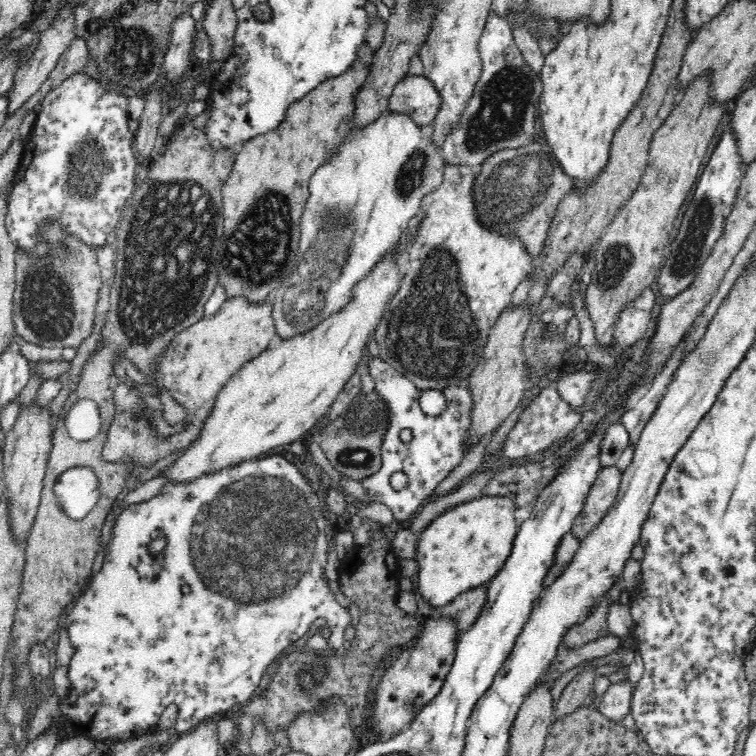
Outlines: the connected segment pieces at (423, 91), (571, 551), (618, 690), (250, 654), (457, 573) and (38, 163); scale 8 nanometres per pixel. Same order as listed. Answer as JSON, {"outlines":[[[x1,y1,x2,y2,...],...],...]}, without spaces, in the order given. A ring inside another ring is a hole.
{"outlines":[[[407,75,393,88,387,112,406,115,419,127,432,124,441,101,424,75]],[[571,528,558,540,558,546,554,548,553,552,554,558,552,558,550,566,546,568,546,575,542,580,542,585,540,585,540,594,532,600,532,606,530,606,530,612,528,612,526,622,528,622,529,616,533,615,533,610,539,607,541,596,544,595,544,592,550,590,551,586,562,578,566,567,569,566,570,561,575,559,579,548,583,545,583,540,584,538,576,536]],[[626,674,624,680,608,684,608,688,600,694,601,702,596,706,610,720,620,721,626,713,630,713,630,696,632,680]],[[281,456,276,458,261,458,238,464,214,475,203,476,187,485,170,485,163,495,156,495,146,502,134,502,115,517,112,542,104,556,100,571,89,580,89,585,78,596,78,600,70,614,64,618,67,637,72,647,72,656,68,662,68,690,60,696,58,702,58,722,52,724,36,739,63,740,68,737,83,736,100,744,114,744,132,736,140,736,156,729,156,724,162,711,169,704,178,706,175,728,179,734,188,732,194,725,218,710,226,710,236,702,244,704,254,695,266,667,291,643,296,642,312,626,322,622,330,647,341,649,344,640,344,630,349,624,348,610,341,607,334,593,327,585,324,570,326,554,330,549,327,539,325,506,308,484,304,474,296,468,296,464,288,462],[158,536,167,537,167,545,156,556,147,553,147,544]],[[480,494,446,510,422,531,417,550,419,569,414,580,428,612,452,602,460,593,486,586,498,576,517,535,517,508,509,496]],[[74,72,70,76,50,88,42,101,41,109,36,112,36,124,28,139,22,143,23,152,20,155,17,170,15,171,15,179,13,180,13,191,10,197,9,204,7,205,7,213,5,216,6,230,13,240,17,240,19,244,23,246,32,246,34,244,34,232,36,232,36,224,47,217,59,218,63,224,67,224,67,228,71,230,72,234,77,234,81,239,90,246,96,247,97,245,105,244,106,236,108,232,114,228,116,224,116,218,122,204,128,202,128,198,131,198,134,188,134,172,137,159,132,153,132,141,134,132,128,129,127,121,129,120,128,113,126,113,126,104,128,100,124,95,116,94,116,91,106,87,97,77,90,72]]]}

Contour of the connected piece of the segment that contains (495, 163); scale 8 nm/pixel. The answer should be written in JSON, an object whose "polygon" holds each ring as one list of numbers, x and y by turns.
{"polygon":[[537,139,518,148,500,148,490,152,490,156,486,156,474,167,474,180,470,184,470,197,472,197,476,221,480,226,502,237,518,239,522,249,531,257,536,257,540,252,548,224,568,193,572,193,570,177,564,175,546,144]]}

